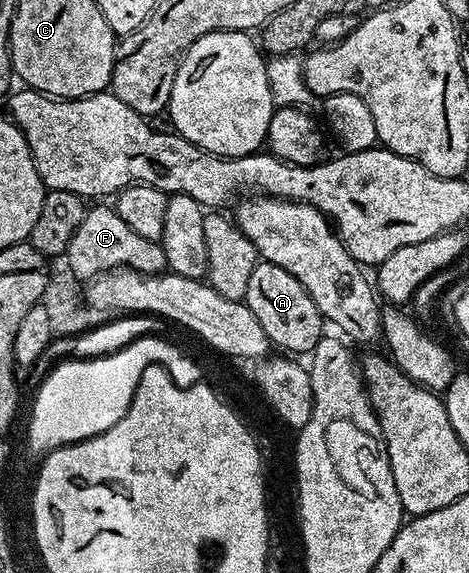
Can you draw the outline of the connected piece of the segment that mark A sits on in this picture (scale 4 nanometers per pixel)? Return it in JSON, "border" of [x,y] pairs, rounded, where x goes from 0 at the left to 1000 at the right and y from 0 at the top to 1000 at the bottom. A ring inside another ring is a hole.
{"border":[[[557,454],[544,462],[539,482],[531,482],[522,525],[531,545],[548,551],[548,565],[565,572],[565,586],[620,604],[629,620],[661,620],[676,599],[693,588],[693,557],[676,531],[667,531],[667,517],[650,510],[633,482],[608,475],[608,468],[591,468],[591,461]]]}

